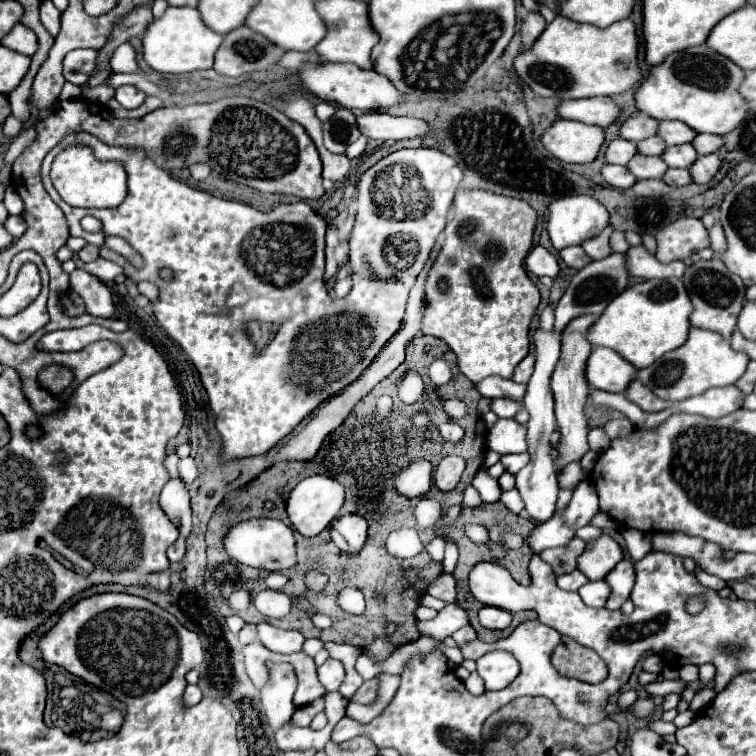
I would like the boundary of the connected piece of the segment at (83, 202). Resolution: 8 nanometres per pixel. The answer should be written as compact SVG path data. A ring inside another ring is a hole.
M69 147L67 151L63 151L53 161L51 181L53 181L55 189L59 191L61 199L73 207L117 207L128 193L127 173L125 173L123 165L117 163L117 167L111 167L111 163L109 163L109 167L103 167L103 163L99 163L91 155L91 151L87 151L85 147Z

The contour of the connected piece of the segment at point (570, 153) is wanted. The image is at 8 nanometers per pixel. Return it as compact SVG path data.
M559 119L541 137L543 147L565 163L591 163L597 159L601 145L605 141L605 131L595 125L585 125L581 121Z

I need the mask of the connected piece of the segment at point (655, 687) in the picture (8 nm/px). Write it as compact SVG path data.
M663 679L663 681L655 681L655 683L645 685L645 691L647 691L649 697L653 697L653 695L661 695L661 697L665 697L665 695L671 693L671 691L681 693L681 691L683 691L683 681L667 681L667 679Z

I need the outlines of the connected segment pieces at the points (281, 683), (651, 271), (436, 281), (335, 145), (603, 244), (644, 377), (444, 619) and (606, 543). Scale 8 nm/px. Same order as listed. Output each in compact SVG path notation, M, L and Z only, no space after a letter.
M289 663L269 665L269 679L261 687L261 703L265 707L273 731L277 731L283 723L287 723L295 713L297 709L293 705L295 687L297 687L297 677Z
M639 245L637 249L629 247L627 249L627 271L631 277L639 277L639 279L661 279L661 277L681 277L683 271L687 269L685 261L673 261L669 265L663 265L659 261L655 261L655 257L643 247Z
M483 189L459 191L455 197L453 215L443 229L441 251L425 283L427 307L423 315L423 333L443 339L457 355L461 373L473 383L479 383L489 375L511 379L513 369L529 351L529 323L535 315L541 295L529 279L523 261L531 249L535 221L535 209L521 199L495 195Z
M339 107L337 113L325 123L323 135L325 135L325 147L331 153L343 153L347 145L357 141L361 135L355 121L355 113L351 109Z
M605 227L599 235L595 235L593 239L587 239L581 243L581 247L585 249L585 253L591 257L591 259L605 259L611 249L609 249L609 235L611 235L613 227Z
M691 329L689 339L685 345L681 345L675 351L665 353L659 361L655 361L651 367L639 369L637 379L649 387L657 397L667 399L667 401L683 401L687 397L699 395L707 391L709 387L723 387L723 385L733 385L747 369L747 353L731 349L731 345L715 331L705 331L705 329Z
M451 603L451 605L445 605L435 619L417 621L417 628L421 636L433 635L438 637L437 641L443 641L449 635L453 635L457 629L465 627L467 623L469 623L467 613L457 603Z
M603 533L601 537L587 543L585 553L579 557L579 571L587 575L591 581L605 579L605 575L623 559L621 547Z

